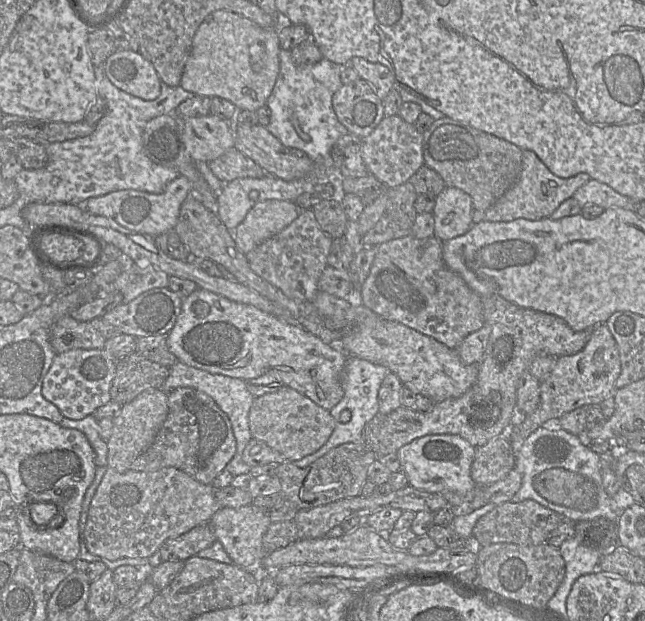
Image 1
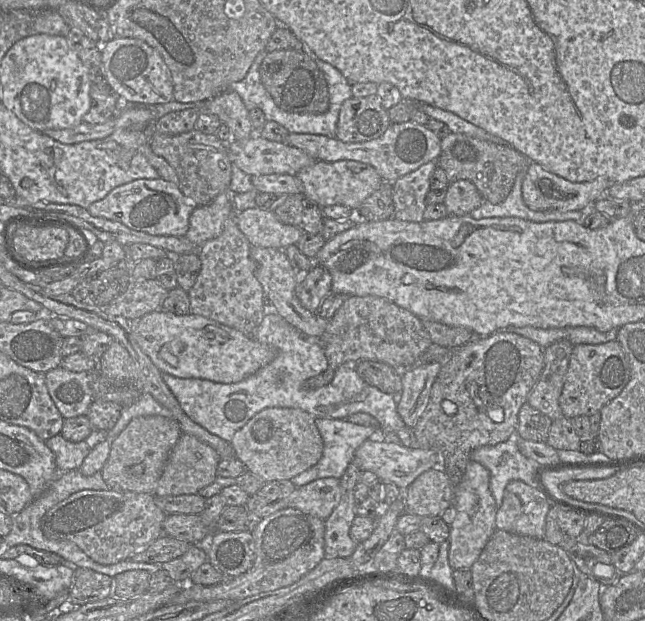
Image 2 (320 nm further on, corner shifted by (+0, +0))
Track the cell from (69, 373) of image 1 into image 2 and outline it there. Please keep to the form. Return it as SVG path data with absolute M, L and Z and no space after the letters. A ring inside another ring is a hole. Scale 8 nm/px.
M57 367L45 373L49 395L64 419L85 415L93 402L90 373Z

